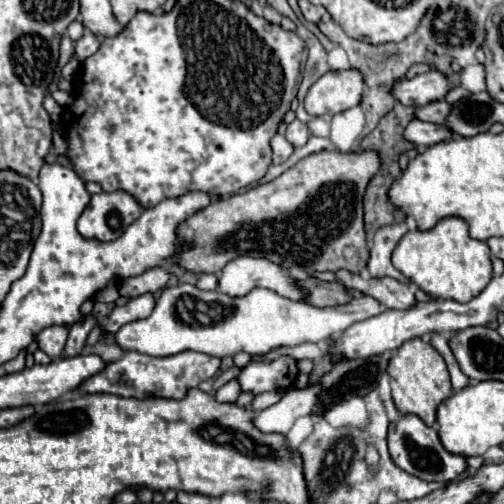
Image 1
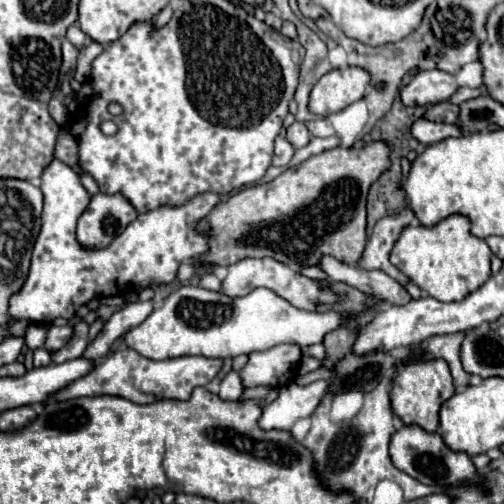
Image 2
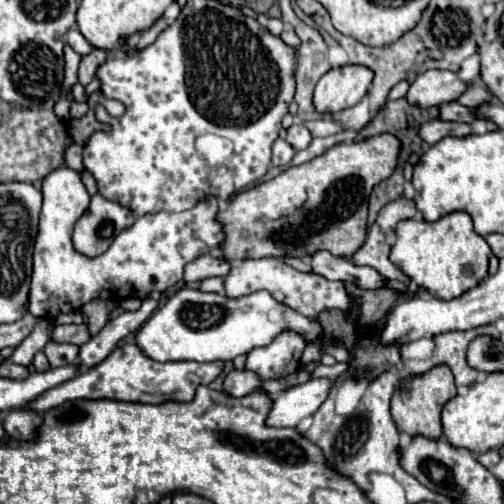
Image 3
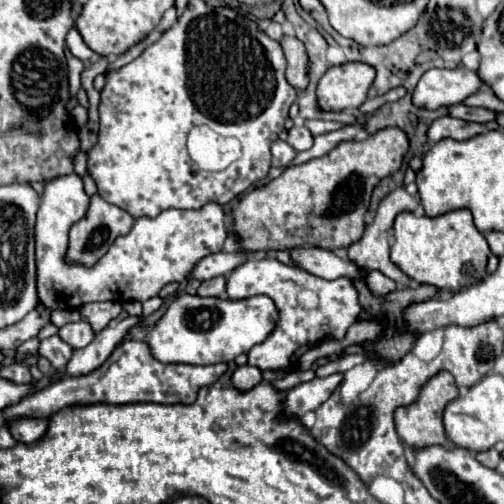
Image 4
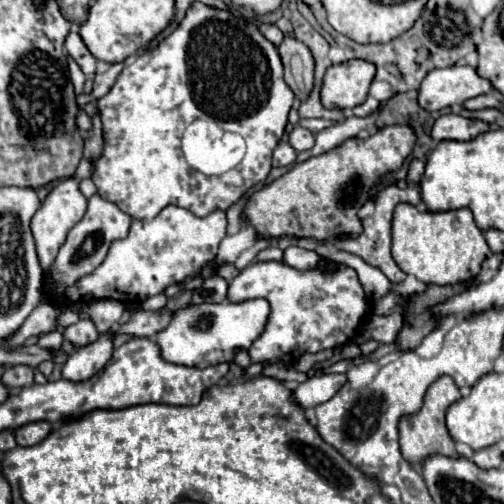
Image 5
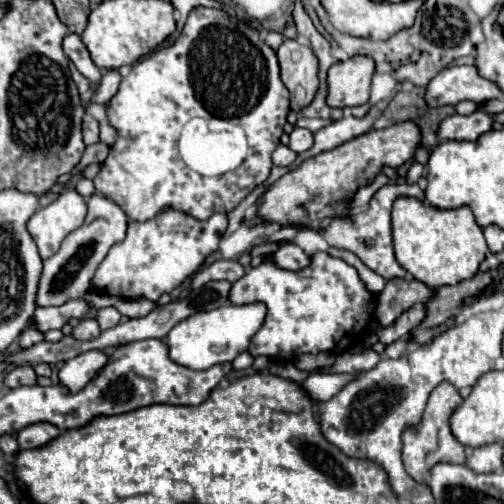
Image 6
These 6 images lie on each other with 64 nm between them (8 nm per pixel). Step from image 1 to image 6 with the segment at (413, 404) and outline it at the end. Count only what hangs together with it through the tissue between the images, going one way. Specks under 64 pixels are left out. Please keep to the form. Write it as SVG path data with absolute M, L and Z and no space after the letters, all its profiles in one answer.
M438 384L426 404L422 422L416 428L408 428L404 432L404 448L402 448L402 458L404 458L404 468L406 472L420 484L428 482L428 474L434 464L446 462L446 464L464 464L466 462L466 452L464 446L456 440L456 436L450 430L450 416L454 410L462 404L462 398L452 384Z

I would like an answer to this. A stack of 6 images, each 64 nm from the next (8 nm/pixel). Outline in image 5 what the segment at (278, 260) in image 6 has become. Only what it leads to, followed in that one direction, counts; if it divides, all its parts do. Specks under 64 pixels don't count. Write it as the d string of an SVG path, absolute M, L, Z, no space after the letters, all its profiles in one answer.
M290 246L290 248L284 250L282 262L296 268L296 270L310 270L310 268L316 268L318 264L322 264L322 256L318 256L310 250L298 248L298 246Z

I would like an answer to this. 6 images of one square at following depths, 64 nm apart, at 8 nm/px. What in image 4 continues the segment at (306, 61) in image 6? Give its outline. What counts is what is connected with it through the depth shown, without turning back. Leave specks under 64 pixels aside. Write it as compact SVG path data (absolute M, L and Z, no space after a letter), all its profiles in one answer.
M284 36L280 46L288 62L288 68L286 68L288 84L296 90L304 90L308 86L308 72L310 72L310 60L304 44L294 36Z

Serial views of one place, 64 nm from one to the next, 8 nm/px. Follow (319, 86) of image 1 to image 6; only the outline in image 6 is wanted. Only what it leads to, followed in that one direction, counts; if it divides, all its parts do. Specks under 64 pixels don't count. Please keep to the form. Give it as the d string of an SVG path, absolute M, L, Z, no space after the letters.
M352 56L344 62L336 62L328 70L328 106L346 108L366 104L372 74L374 60L370 56Z

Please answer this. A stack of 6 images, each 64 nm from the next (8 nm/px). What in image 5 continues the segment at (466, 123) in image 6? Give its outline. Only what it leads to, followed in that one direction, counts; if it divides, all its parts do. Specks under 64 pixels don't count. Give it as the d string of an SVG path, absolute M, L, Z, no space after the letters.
M448 114L448 116L440 116L434 122L432 138L434 140L474 140L478 134L488 130L490 124L486 124L484 120L464 118L460 114Z

